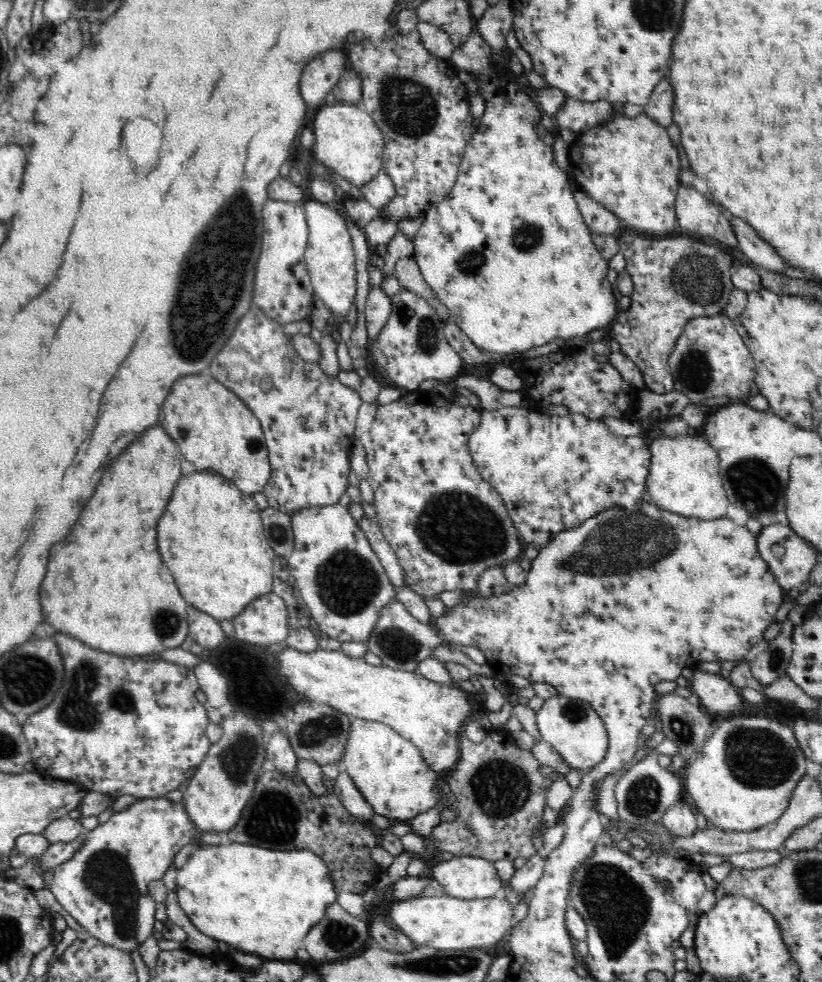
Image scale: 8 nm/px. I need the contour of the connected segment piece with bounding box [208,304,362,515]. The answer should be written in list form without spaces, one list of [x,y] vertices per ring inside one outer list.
[[[252,304],[238,322],[224,348],[214,356],[208,372],[238,395],[260,421],[270,460],[270,480],[262,492],[269,506],[286,514],[308,507],[330,506],[340,502],[348,488],[350,448],[356,439],[356,414],[362,404],[358,391],[326,375],[319,363],[308,363],[296,353],[282,325],[269,318],[258,305]]]

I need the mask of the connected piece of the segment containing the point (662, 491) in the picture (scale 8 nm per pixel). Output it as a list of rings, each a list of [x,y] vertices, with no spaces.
[[[692,433],[676,437],[662,435],[653,439],[648,447],[651,464],[646,478],[646,490],[647,497],[655,506],[700,520],[716,520],[726,516],[730,501],[722,486],[718,453],[709,441]]]

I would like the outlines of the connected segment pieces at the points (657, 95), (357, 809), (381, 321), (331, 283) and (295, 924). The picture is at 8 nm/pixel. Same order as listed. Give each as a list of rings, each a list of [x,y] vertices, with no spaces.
[[[665,76],[652,90],[648,102],[643,105],[643,112],[666,129],[673,123],[672,102],[674,102],[674,92],[668,76]]]
[[[340,768],[339,775],[332,783],[334,783],[332,787],[334,787],[336,795],[351,816],[364,821],[370,821],[375,816],[373,806],[365,800],[362,792],[346,771]]]
[[[373,285],[367,295],[365,304],[367,332],[369,340],[373,341],[382,327],[386,325],[392,312],[392,298],[386,294],[381,285]]]
[[[308,199],[303,203],[308,225],[305,251],[306,269],[314,294],[320,296],[332,313],[342,317],[354,306],[356,296],[356,258],[346,216],[337,205]]]
[[[242,843],[198,846],[177,870],[174,891],[194,926],[218,941],[224,950],[242,950],[270,961],[296,958],[298,950],[304,948],[306,934],[324,918],[326,908],[337,902],[326,861],[310,849],[285,851]]]

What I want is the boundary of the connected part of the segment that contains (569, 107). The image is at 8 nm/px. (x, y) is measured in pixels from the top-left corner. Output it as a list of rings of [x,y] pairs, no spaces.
[[[570,97],[554,114],[556,128],[568,128],[576,134],[596,125],[604,124],[611,118],[612,105],[606,100],[584,102]]]

